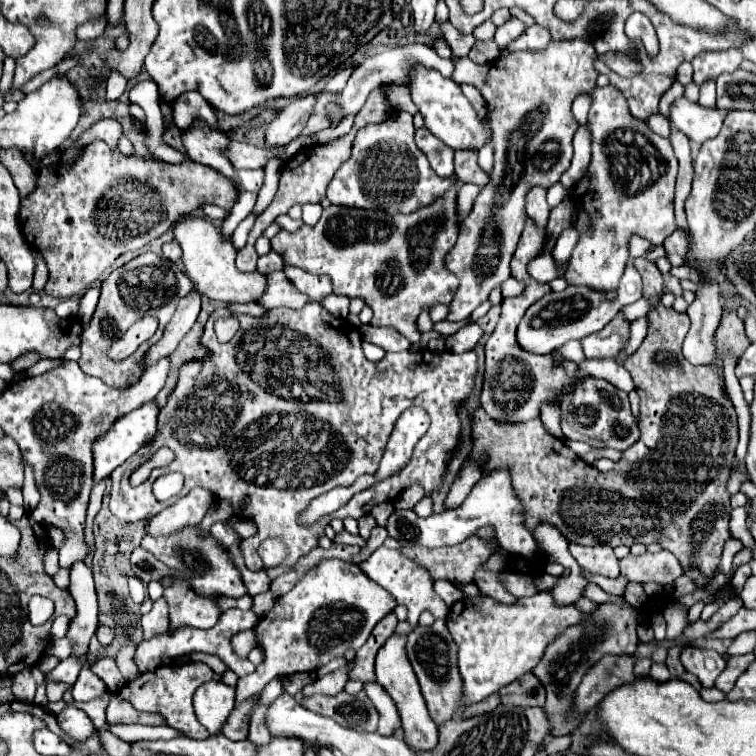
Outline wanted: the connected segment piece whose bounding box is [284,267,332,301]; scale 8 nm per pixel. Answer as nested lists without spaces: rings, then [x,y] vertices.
[[[284,267],[284,273],[290,281],[294,281],[294,287],[308,295],[312,301],[322,301],[332,293],[332,285],[330,285],[330,277],[318,277],[318,275],[310,275],[302,269],[296,267]]]

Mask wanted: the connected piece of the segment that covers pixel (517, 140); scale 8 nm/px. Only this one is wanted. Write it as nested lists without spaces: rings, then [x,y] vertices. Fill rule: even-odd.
[[[586,41],[562,47],[558,55],[564,59],[556,59],[556,53],[552,53],[550,47],[558,45],[548,45],[544,51],[536,53],[510,53],[508,57],[494,59],[486,65],[476,65],[468,57],[456,61],[456,71],[452,79],[456,83],[474,85],[486,99],[488,119],[494,131],[496,157],[494,169],[490,173],[492,181],[480,191],[478,199],[474,201],[472,213],[464,219],[460,227],[460,235],[454,249],[446,255],[446,269],[454,273],[460,281],[458,289],[454,291],[452,303],[448,305],[448,321],[466,319],[480,303],[488,299],[494,287],[498,287],[510,277],[508,265],[526,217],[524,195],[534,185],[548,187],[558,183],[560,175],[570,167],[572,137],[578,129],[578,121],[572,119],[570,107],[576,95],[580,95],[580,81],[588,81],[588,91],[596,87],[598,73],[594,69],[594,63],[598,57],[594,47]],[[560,61],[566,61],[566,65],[564,71],[560,69],[556,75],[554,65]],[[534,111],[542,113],[542,119],[540,115],[536,115],[538,119],[528,119]],[[484,233],[492,233],[498,241],[498,247],[482,247]]]

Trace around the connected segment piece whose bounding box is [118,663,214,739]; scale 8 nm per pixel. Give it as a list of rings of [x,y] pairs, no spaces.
[[[206,663],[162,665],[150,673],[142,673],[136,681],[126,683],[118,691],[118,695],[122,699],[130,701],[138,711],[152,711],[152,713],[164,715],[168,727],[174,727],[192,739],[208,739],[210,733],[206,729],[202,729],[202,725],[196,719],[196,713],[192,709],[192,695],[204,681],[210,681],[212,677],[214,677],[214,671]]]

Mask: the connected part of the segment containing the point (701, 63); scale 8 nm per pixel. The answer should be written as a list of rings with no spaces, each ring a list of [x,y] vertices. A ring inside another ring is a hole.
[[[736,49],[728,51],[706,51],[692,59],[694,65],[694,83],[700,87],[708,79],[716,79],[722,73],[734,73],[742,63],[742,55]]]

